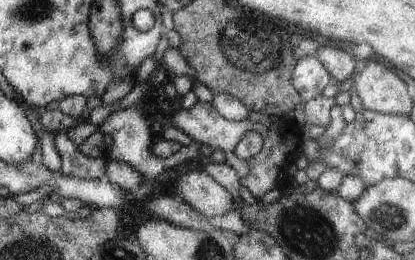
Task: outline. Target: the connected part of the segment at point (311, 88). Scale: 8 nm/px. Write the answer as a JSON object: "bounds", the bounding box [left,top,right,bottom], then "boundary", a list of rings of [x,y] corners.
{"bounds":[290,55,333,102],"boundary":[[[314,55],[296,60],[290,73],[291,85],[301,102],[321,94],[321,90],[331,81],[333,79]]]}

